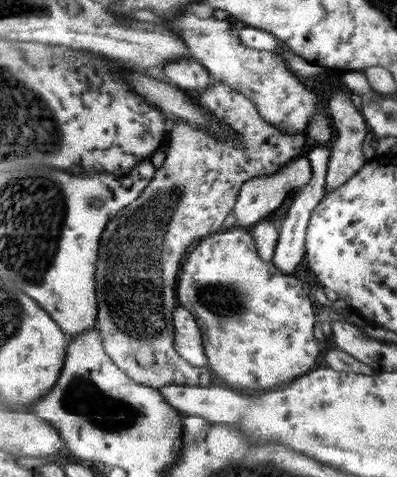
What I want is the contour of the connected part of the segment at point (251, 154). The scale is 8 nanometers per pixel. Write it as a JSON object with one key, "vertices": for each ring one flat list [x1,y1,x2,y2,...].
{"vertices":[[214,81,195,97,211,117,237,133,239,144,225,142,216,132,207,132,187,123,175,123,167,133,168,152,154,179,138,199,120,210,107,223,99,242,95,273,98,303,95,325,99,329,104,351,132,381,156,389,168,384,208,387,212,383,208,367,194,367,174,349,172,323,173,313,179,306,176,293,178,266,200,240,223,230,224,220,234,210,244,183,250,179,274,175,285,163,302,156,306,145,306,135,280,131,259,114,251,99,225,83]]}

